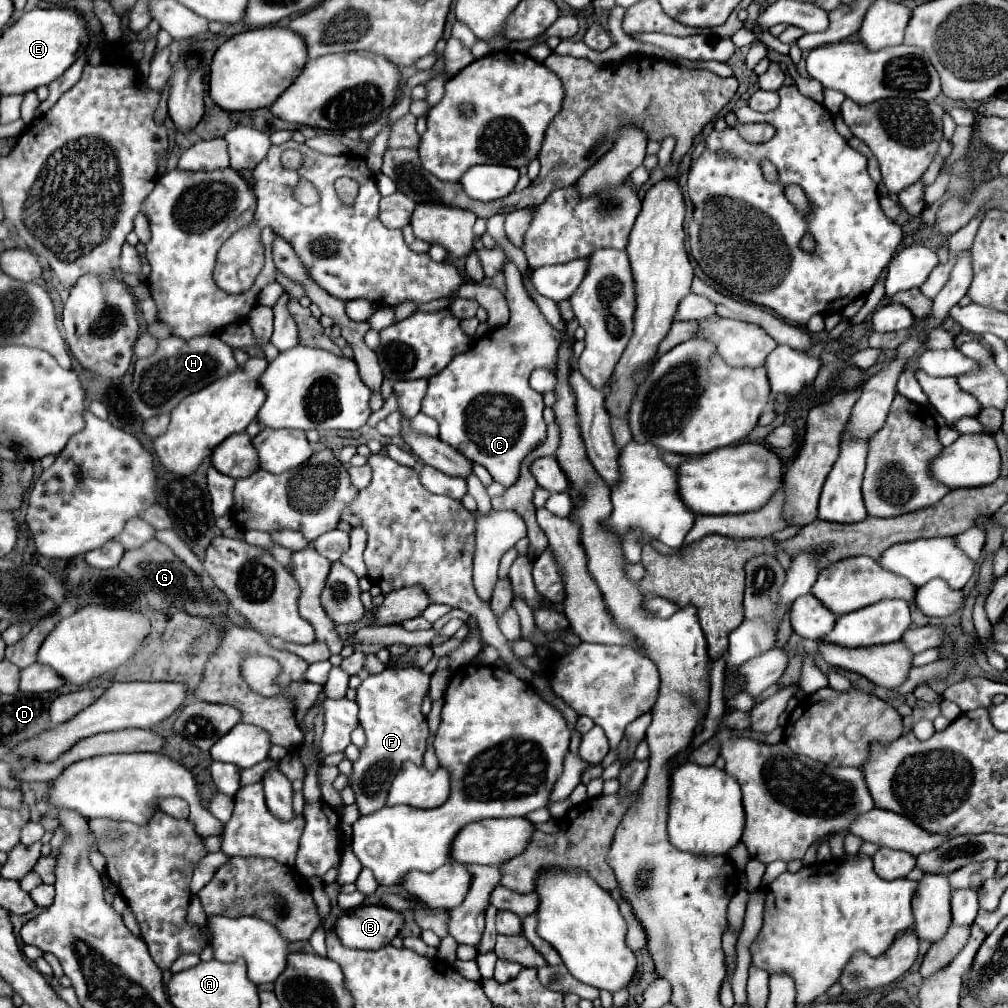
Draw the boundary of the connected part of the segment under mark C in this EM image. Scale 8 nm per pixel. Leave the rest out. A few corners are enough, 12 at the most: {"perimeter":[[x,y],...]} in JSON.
{"perimeter":[[506,260],[508,324],[430,376],[440,438],[512,486],[560,332]]}

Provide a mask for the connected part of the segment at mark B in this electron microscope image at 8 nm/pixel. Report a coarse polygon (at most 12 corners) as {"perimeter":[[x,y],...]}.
{"perimeter":[[386,906],[344,912],[336,934],[348,948],[378,950],[404,926]]}

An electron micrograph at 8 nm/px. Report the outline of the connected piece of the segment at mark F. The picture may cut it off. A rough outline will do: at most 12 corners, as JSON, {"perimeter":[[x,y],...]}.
{"perimeter":[[386,668],[358,686],[366,744],[350,788],[384,808],[402,762],[422,760],[430,676]]}

